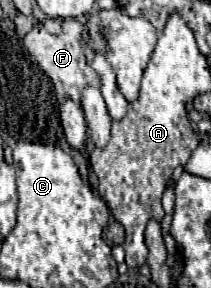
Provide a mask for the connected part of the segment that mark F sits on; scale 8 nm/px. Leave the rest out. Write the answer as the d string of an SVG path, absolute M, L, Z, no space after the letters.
M66 18L62 22L62 32L58 36L54 36L50 32L34 26L32 32L28 32L26 38L24 38L24 46L28 48L30 56L38 62L38 66L54 82L54 88L56 88L58 98L68 98L68 100L80 102L82 90L86 86L100 88L100 76L94 72L94 68L86 62L86 56L84 56L84 48L82 48L84 30L86 30L86 26L82 22L78 22L76 18Z

